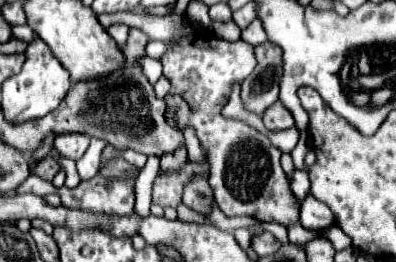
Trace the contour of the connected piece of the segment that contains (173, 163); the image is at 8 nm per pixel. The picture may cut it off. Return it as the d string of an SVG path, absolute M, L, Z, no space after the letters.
M186 147L178 148L173 153L163 154L160 158L160 171L166 173L178 170L185 163L186 157Z

